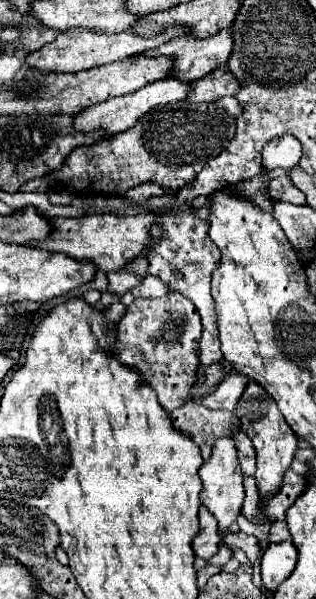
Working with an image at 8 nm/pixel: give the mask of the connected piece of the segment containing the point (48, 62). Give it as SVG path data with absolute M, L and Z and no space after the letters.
M67 30L61 32L51 44L45 44L43 48L27 54L27 64L29 68L39 72L79 72L115 60L125 60L129 56L157 48L161 46L161 42L169 42L173 36L179 36L179 30L167 30L167 34L159 34L159 38L139 38L131 34L131 30L125 30L121 34L111 34L111 36L95 34L91 30Z

